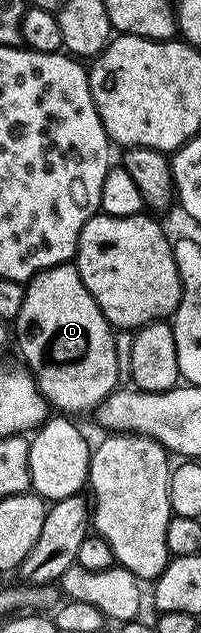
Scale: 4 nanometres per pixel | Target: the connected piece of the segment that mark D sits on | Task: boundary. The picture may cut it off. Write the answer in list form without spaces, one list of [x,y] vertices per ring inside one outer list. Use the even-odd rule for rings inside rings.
[[[73,263],[45,268],[30,279],[25,290],[16,321],[18,348],[26,359],[25,367],[51,409],[58,408],[54,410],[62,414],[89,413],[120,384],[112,326],[84,286]]]

